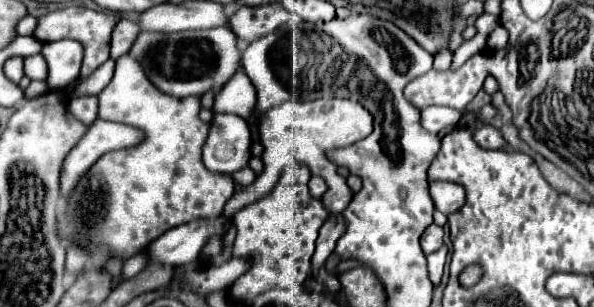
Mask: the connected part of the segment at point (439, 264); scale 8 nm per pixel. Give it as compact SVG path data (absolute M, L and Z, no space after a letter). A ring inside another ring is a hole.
M443 245L439 251L435 251L435 253L431 253L427 257L427 261L429 261L429 275L431 275L433 285L437 285L441 281L445 259L447 259L447 245Z

